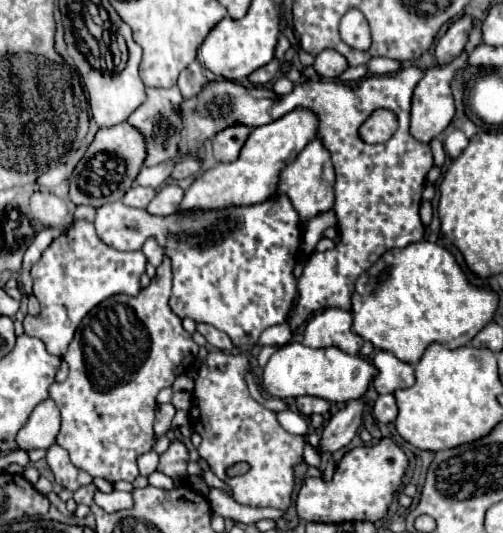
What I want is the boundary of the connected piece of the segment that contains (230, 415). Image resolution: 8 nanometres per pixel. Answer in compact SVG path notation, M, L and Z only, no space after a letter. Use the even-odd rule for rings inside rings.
M224 351L208 353L208 359L196 379L192 393L194 403L190 409L192 429L202 437L198 453L208 461L214 475L232 489L232 497L238 503L250 507L288 509L294 491L294 467L304 461L302 453L306 439L286 433L280 427L276 413L252 399L246 385L248 369L250 363L246 355L228 355ZM240 461L250 465L248 473L226 477L226 469Z

